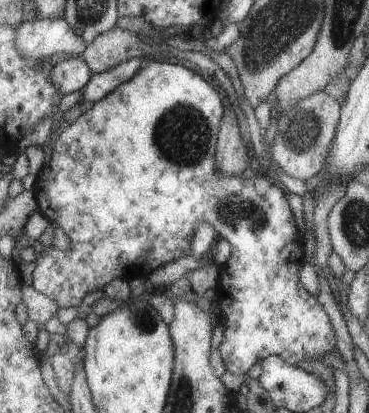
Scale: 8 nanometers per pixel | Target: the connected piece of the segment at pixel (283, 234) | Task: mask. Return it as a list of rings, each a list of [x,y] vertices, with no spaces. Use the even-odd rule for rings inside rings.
[[[146,61],[134,75],[130,75],[128,79],[124,81],[124,83],[120,83],[118,87],[114,87],[110,93],[106,93],[102,99],[99,99],[98,101],[95,101],[91,108],[89,110],[86,110],[84,113],[79,115],[76,120],[73,123],[70,123],[59,135],[56,137],[56,140],[54,141],[54,145],[52,145],[51,149],[51,156],[50,160],[46,165],[41,167],[38,171],[38,173],[35,175],[35,181],[33,183],[32,191],[36,200],[36,209],[37,212],[42,215],[42,217],[45,217],[50,223],[54,223],[55,225],[58,225],[60,229],[64,232],[64,235],[68,237],[70,241],[70,246],[68,249],[62,251],[62,253],[57,252],[56,250],[53,250],[51,248],[43,249],[41,252],[38,252],[36,255],[35,263],[34,263],[34,270],[31,274],[32,281],[31,286],[38,291],[38,293],[42,293],[44,297],[48,297],[48,299],[52,299],[52,303],[56,303],[57,308],[65,308],[69,307],[72,312],[77,311],[78,309],[83,308],[82,299],[84,298],[87,293],[90,293],[92,291],[96,290],[102,290],[103,287],[109,283],[110,280],[121,278],[121,279],[130,279],[131,277],[146,277],[151,271],[154,271],[154,269],[158,269],[159,267],[162,267],[163,265],[166,265],[167,263],[170,263],[170,261],[176,261],[176,259],[189,255],[190,252],[190,243],[192,241],[192,236],[194,235],[194,231],[196,231],[196,228],[201,223],[209,223],[212,225],[212,229],[214,229],[216,233],[217,238],[223,238],[230,243],[232,254],[230,255],[230,258],[228,260],[228,269],[226,271],[222,271],[222,279],[218,279],[218,283],[216,283],[213,292],[213,299],[218,303],[216,305],[218,318],[217,321],[220,325],[223,325],[224,331],[223,331],[223,337],[221,339],[220,344],[216,347],[218,349],[220,358],[222,360],[222,364],[224,365],[224,369],[227,371],[230,371],[230,373],[233,373],[234,375],[245,375],[246,371],[250,369],[253,365],[256,363],[259,363],[262,359],[265,357],[268,357],[269,355],[276,355],[276,357],[280,357],[282,361],[286,361],[288,365],[293,365],[294,367],[298,367],[298,365],[302,361],[321,361],[322,357],[329,353],[330,351],[335,351],[335,345],[336,345],[336,335],[334,335],[334,329],[332,329],[332,325],[330,325],[330,321],[328,321],[328,315],[324,313],[324,309],[319,306],[318,301],[316,301],[316,297],[313,296],[311,293],[308,293],[306,291],[306,288],[300,283],[300,279],[298,279],[298,271],[300,271],[300,267],[304,265],[304,235],[302,235],[296,226],[296,222],[293,219],[292,212],[290,211],[290,207],[288,206],[287,197],[285,196],[285,191],[280,188],[280,185],[278,183],[273,183],[273,181],[269,178],[267,178],[265,175],[261,173],[257,173],[257,176],[255,178],[255,181],[251,180],[245,180],[242,179],[240,176],[230,176],[222,177],[218,171],[216,171],[216,167],[214,167],[214,151],[215,151],[215,145],[216,145],[216,137],[219,130],[219,125],[221,123],[221,117],[223,116],[224,109],[222,109],[222,102],[225,100],[223,93],[218,90],[214,83],[212,83],[210,80],[206,79],[203,74],[193,73],[190,71],[190,69],[184,68],[180,65],[175,65],[172,63],[166,63],[166,61]]]

